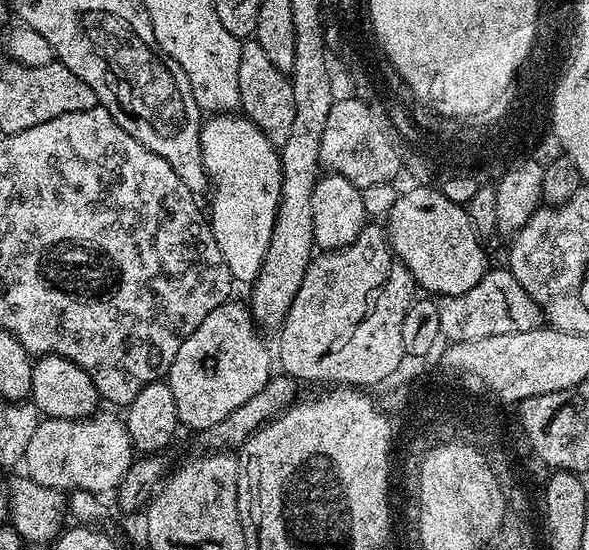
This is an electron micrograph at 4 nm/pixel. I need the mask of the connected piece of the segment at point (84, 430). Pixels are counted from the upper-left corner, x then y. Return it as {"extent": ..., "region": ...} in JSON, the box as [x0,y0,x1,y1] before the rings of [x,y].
{"extent":[23,412,135,496],"region":[[[98,412],[90,418],[46,418],[35,428],[23,459],[24,473],[35,484],[68,492],[86,490],[98,496],[116,491],[135,461],[133,441],[124,421]]]}

